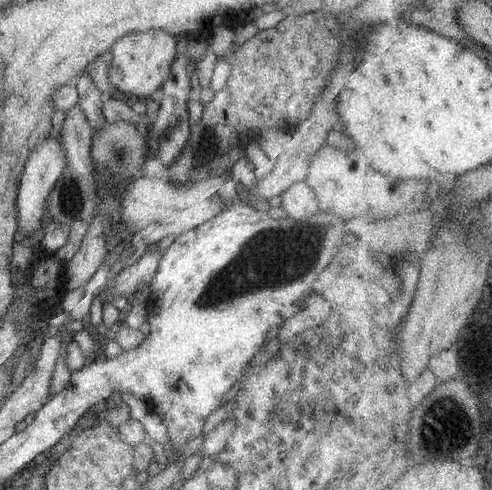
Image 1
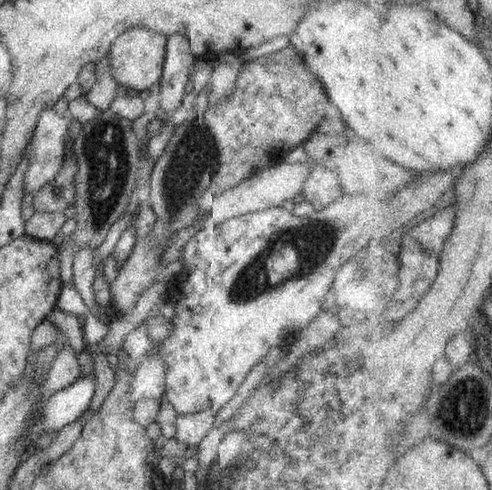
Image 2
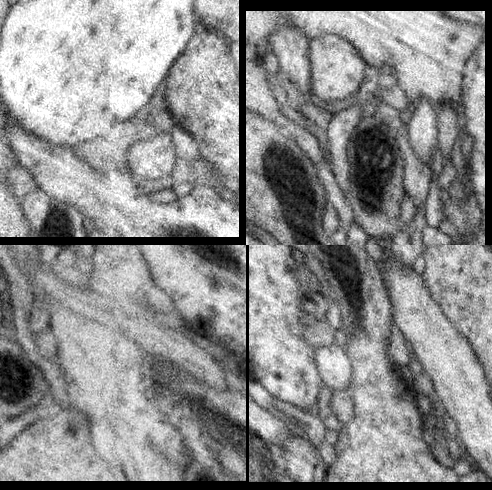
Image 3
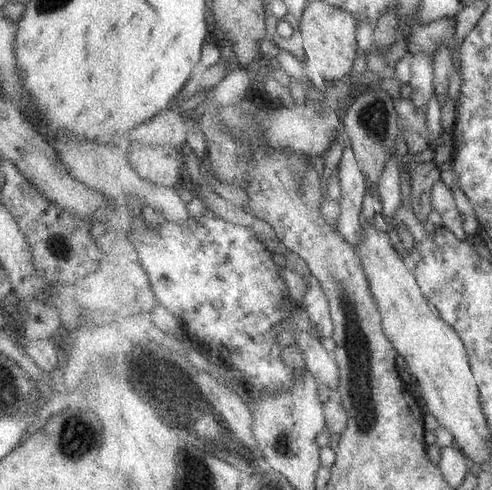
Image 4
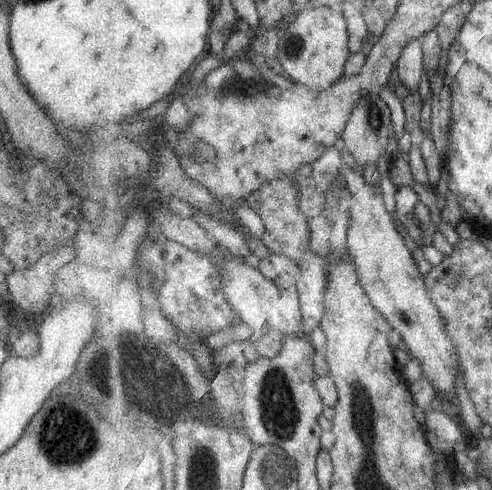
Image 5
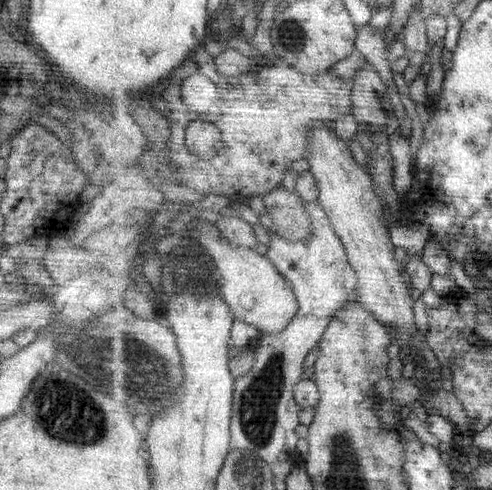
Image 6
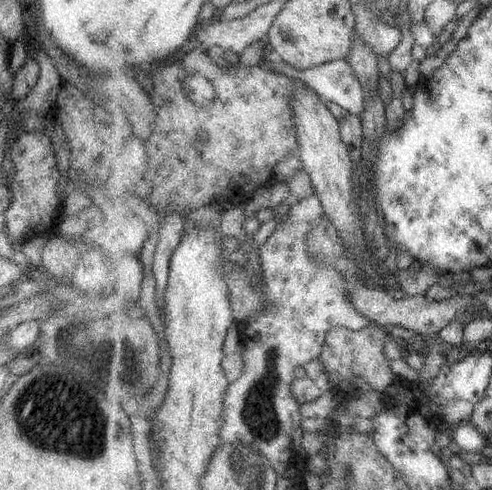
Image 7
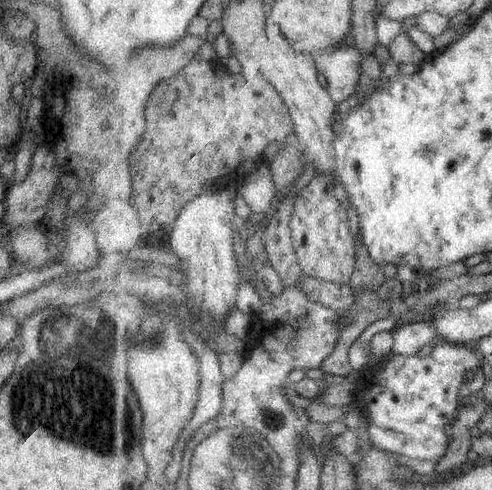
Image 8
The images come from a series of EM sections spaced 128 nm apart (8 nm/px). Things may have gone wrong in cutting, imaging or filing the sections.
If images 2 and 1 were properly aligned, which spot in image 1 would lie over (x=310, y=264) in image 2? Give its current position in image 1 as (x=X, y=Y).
(x=302, y=262)

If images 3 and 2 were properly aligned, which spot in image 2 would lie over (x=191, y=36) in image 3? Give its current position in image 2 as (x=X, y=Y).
(x=293, y=51)

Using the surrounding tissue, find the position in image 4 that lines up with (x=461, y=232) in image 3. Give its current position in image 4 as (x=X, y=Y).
(x=465, y=214)

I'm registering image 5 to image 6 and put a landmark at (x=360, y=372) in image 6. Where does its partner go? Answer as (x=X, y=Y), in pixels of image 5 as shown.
(x=366, y=360)

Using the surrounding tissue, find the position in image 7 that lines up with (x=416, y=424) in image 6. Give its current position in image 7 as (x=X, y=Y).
(x=423, y=431)

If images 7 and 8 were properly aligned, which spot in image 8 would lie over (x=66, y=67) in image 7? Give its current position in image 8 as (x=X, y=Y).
(x=71, y=83)

